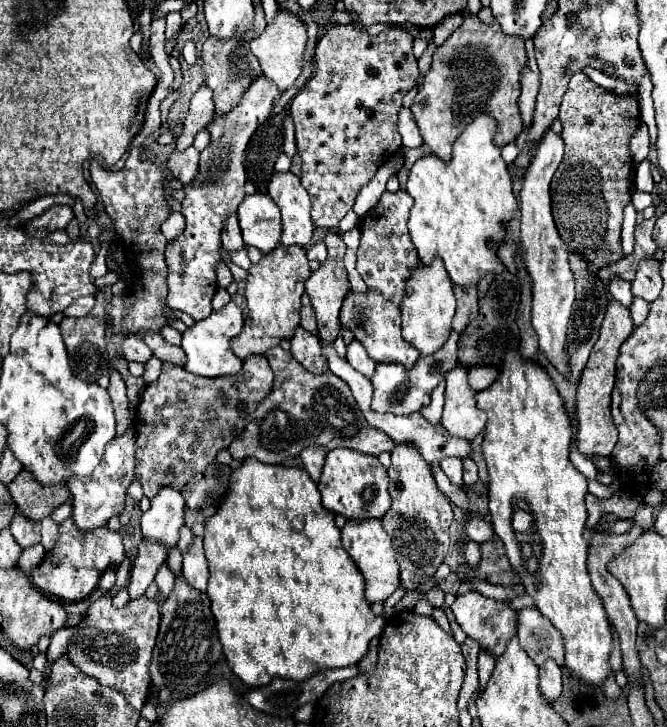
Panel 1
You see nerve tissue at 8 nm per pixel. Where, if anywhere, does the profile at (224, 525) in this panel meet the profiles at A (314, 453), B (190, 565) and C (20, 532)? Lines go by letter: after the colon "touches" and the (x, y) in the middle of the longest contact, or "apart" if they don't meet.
A: touches (309, 475)
B: touches (207, 564)
C: apart

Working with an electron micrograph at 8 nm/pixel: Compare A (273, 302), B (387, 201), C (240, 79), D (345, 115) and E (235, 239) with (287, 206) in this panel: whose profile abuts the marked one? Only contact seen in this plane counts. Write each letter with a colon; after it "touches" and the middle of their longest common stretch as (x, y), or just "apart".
A: touches (295, 245)
B: apart
C: apart
D: touches (310, 200)
E: apart

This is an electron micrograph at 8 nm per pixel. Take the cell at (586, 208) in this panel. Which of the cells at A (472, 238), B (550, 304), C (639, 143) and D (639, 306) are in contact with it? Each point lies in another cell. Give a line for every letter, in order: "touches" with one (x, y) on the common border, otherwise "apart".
A: apart
B: touches (550, 197)
C: touches (629, 144)
D: apart

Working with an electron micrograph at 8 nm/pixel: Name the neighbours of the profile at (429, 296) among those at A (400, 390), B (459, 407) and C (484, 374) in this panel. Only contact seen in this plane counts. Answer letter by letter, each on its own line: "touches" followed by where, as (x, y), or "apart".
A: touches (439, 348)
B: apart
C: apart

